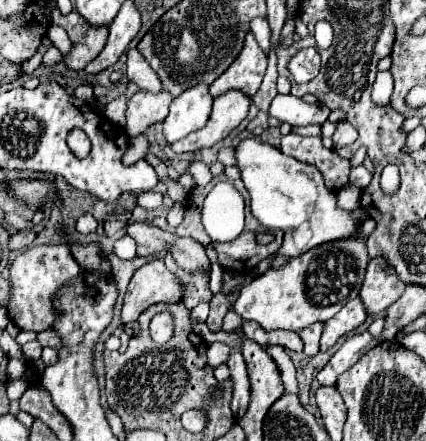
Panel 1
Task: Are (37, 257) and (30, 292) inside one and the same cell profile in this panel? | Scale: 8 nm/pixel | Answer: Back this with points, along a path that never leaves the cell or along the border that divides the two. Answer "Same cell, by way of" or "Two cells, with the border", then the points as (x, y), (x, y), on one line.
Same cell, by way of (31, 274)

